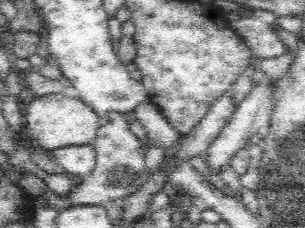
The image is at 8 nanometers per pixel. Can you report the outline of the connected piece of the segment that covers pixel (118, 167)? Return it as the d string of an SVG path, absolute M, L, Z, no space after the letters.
M112 111L109 120L102 123L94 138L93 148L96 152L96 165L82 183L74 186L68 196L58 196L47 190L37 201L45 201L61 210L66 210L74 205L100 205L105 206L109 201L125 199L133 192L140 189L142 173L146 170L144 155L146 148L138 137L130 132L128 120L122 116L123 112Z

